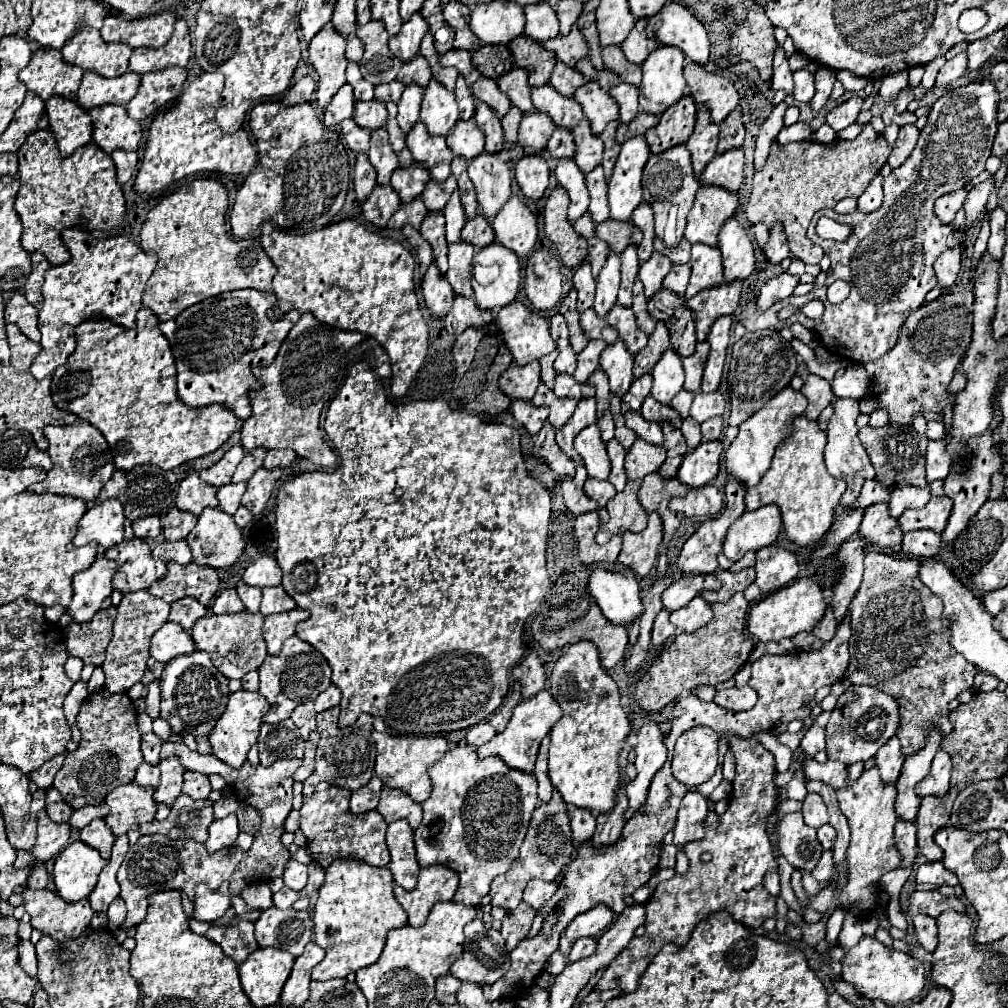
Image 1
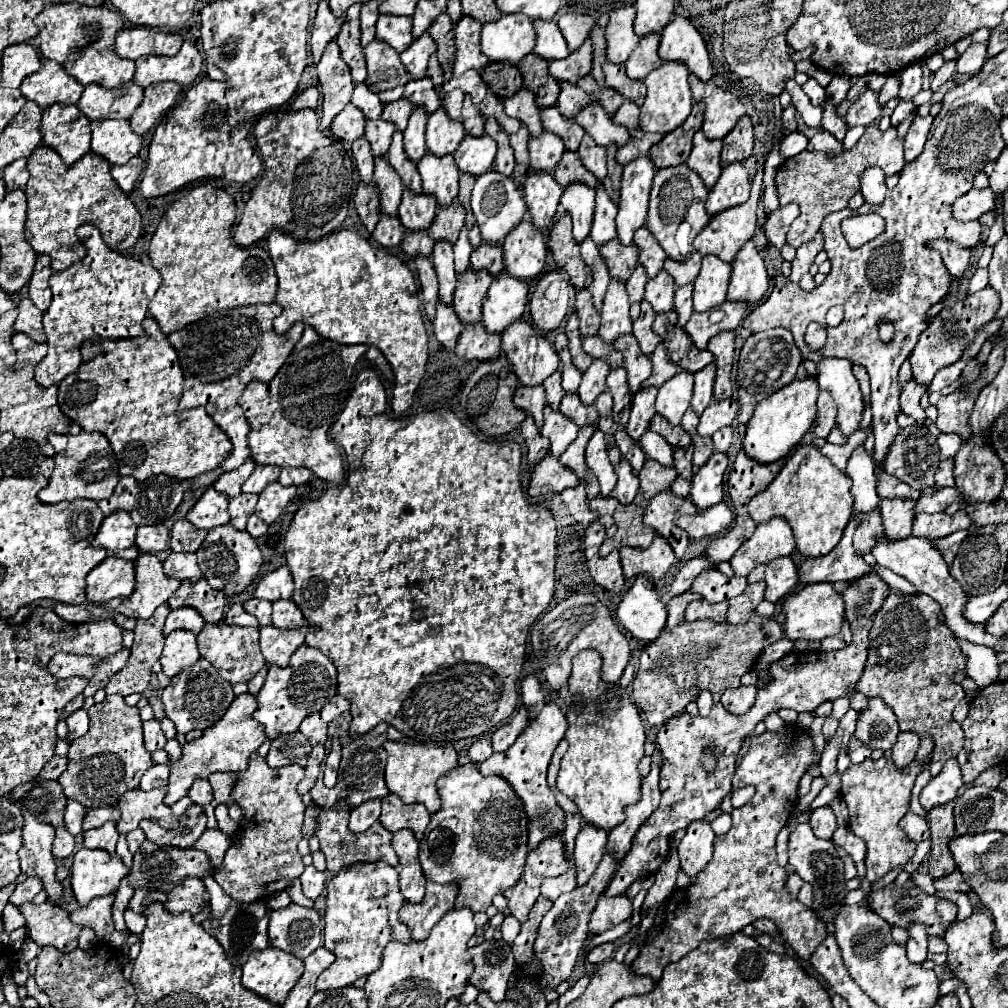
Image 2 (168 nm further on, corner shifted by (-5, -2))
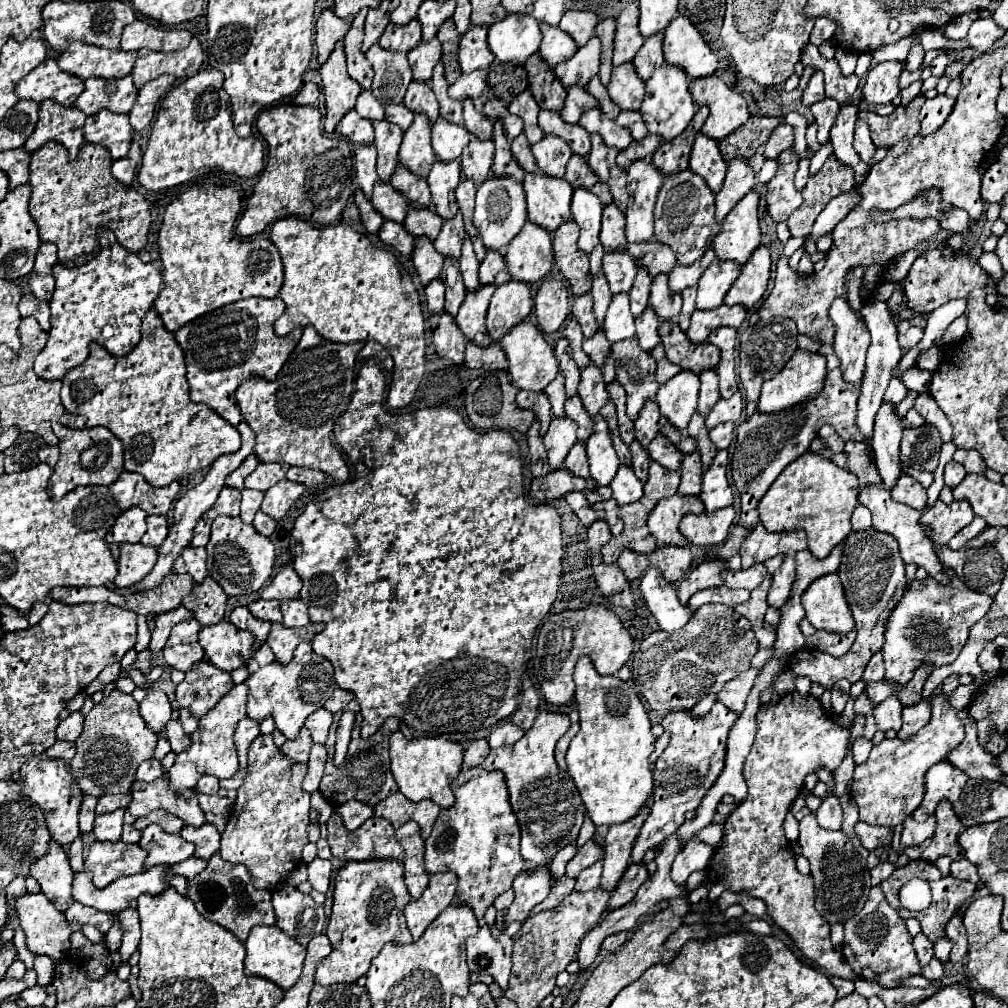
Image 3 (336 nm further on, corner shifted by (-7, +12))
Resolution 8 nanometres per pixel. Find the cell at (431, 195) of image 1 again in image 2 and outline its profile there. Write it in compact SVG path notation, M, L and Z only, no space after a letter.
M454 199L448 207L438 207L436 219L432 221L432 227L428 229L428 235L432 235L434 241L446 239L454 243L464 225L464 217L466 217L464 207L460 207L460 203Z

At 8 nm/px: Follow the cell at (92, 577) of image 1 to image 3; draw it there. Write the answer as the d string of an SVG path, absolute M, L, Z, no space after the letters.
M120 545L120 561L118 561L118 577L114 579L116 587L128 587L150 573L150 569L158 561L158 549L146 545Z

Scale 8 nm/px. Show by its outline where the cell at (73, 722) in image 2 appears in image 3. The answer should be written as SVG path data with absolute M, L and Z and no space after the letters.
M80 711L70 713L68 719L60 721L60 725L56 729L56 739L58 741L70 741L70 743L74 743L78 739L78 735L82 733L82 723L84 723L84 717L80 715Z

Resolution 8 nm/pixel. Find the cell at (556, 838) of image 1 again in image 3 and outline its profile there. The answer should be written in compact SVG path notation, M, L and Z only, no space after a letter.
M538 867L532 875L526 875L526 873L520 873L514 883L512 883L512 889L516 893L516 899L514 903L508 907L508 913L506 913L506 921L512 923L512 921L526 921L530 911L534 909L534 905L542 903L546 897L548 897L548 891L550 891L550 871L548 867Z

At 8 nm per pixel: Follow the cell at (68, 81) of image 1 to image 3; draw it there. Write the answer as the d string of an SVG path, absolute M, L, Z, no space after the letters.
M46 59L32 73L18 81L16 95L20 99L32 99L36 103L52 99L60 105L74 105L82 89L84 83L78 77L60 71L54 59Z

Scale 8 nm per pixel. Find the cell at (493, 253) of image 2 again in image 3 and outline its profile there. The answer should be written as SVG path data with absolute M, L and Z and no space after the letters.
M488 251L486 259L480 265L480 283L482 285L502 285L510 279L504 257L498 251Z

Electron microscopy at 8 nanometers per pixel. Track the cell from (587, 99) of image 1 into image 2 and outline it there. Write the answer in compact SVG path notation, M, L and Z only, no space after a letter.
M596 101L590 103L590 107L584 107L584 111L578 111L574 115L574 121L580 123L586 129L586 133L592 135L592 139L598 145L616 143L620 147L630 137L628 129L626 127L618 127L618 123L614 123L614 119Z

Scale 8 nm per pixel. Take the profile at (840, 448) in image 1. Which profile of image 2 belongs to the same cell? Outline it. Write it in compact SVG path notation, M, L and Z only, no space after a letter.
M824 357L816 363L816 381L820 389L828 389L838 405L838 415L836 415L836 425L842 433L842 437L850 437L862 423L864 417L864 403L862 403L862 393L858 387L856 377L852 375L852 363L848 359L840 357Z

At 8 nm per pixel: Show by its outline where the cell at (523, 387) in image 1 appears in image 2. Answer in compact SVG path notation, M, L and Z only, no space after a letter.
M518 385L516 387L516 393L514 393L514 405L524 409L526 413L530 413L536 421L536 427L540 429L544 419L542 419L542 409L544 409L544 387L524 387L524 385Z

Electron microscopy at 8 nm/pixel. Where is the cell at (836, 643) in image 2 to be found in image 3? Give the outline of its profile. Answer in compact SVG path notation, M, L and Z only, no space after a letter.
M816 631L812 637L806 639L806 647L830 653L834 657L842 657L852 647L854 639L856 639L856 631L850 631L846 635L828 633L828 631Z

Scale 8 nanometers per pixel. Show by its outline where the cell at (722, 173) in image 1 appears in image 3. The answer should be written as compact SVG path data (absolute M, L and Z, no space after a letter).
M734 159L728 163L728 173L720 193L716 193L716 221L722 223L732 207L752 191L756 175L746 159Z

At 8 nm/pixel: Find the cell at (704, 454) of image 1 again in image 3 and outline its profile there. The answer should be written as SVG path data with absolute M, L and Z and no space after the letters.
M718 451L718 455L714 457L714 463L704 473L700 499L704 501L706 513L714 513L718 509L734 505L734 495L726 477L726 465L728 465L728 453Z

